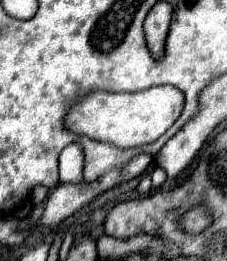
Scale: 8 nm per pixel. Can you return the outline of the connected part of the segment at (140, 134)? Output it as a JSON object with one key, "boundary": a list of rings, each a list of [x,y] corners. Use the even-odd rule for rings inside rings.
{"boundary":[[[157,85],[136,93],[89,93],[71,107],[65,117],[67,129],[98,141],[107,141],[123,149],[157,141],[181,115],[185,97],[173,85]],[[124,98],[124,99],[122,99]],[[129,103],[129,105],[127,105]],[[141,119],[141,121],[135,121]]]}

